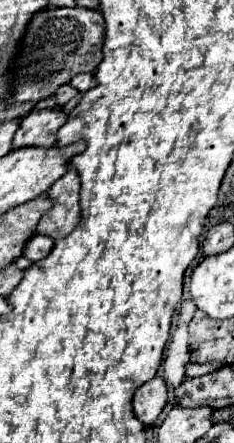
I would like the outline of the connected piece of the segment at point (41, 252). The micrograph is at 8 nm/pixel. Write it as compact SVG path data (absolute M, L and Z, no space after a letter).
M33 235L33 237L29 239L29 243L25 245L23 255L25 255L27 259L31 259L31 261L39 261L39 259L47 257L47 253L51 253L51 245L53 245L53 243L55 243L55 241L53 241L51 237L47 237L47 235Z

